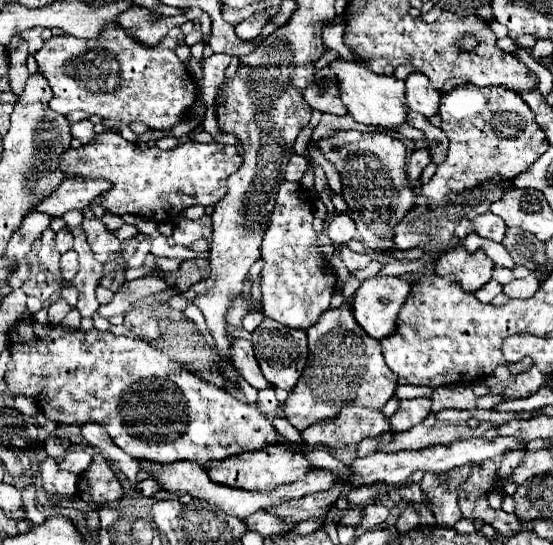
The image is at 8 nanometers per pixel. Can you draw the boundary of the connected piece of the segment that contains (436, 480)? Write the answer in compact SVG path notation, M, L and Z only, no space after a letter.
M469 467L451 469L445 475L449 475L449 479L447 479L447 483L441 483L441 477L435 477L435 475L427 473L421 481L421 489L431 503L437 525L453 527L461 519L455 489L459 489L459 485L465 481L465 475L469 475Z

